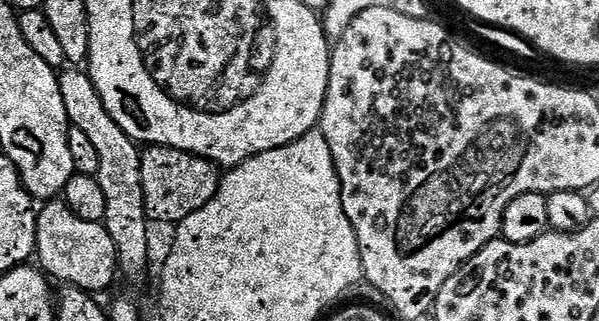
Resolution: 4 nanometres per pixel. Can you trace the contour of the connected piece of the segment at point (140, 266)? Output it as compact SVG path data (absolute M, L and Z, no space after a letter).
M65 70L60 73L59 79L63 106L67 106L70 125L83 130L99 154L99 170L96 177L99 186L103 186L103 194L107 198L107 214L103 223L107 234L111 234L115 242L120 275L126 276L133 284L141 284L149 272L149 227L151 227L149 213L145 211L143 194L142 149L137 141L119 127L115 118L107 114L103 98L99 98L99 90L95 90L95 82L88 71Z

